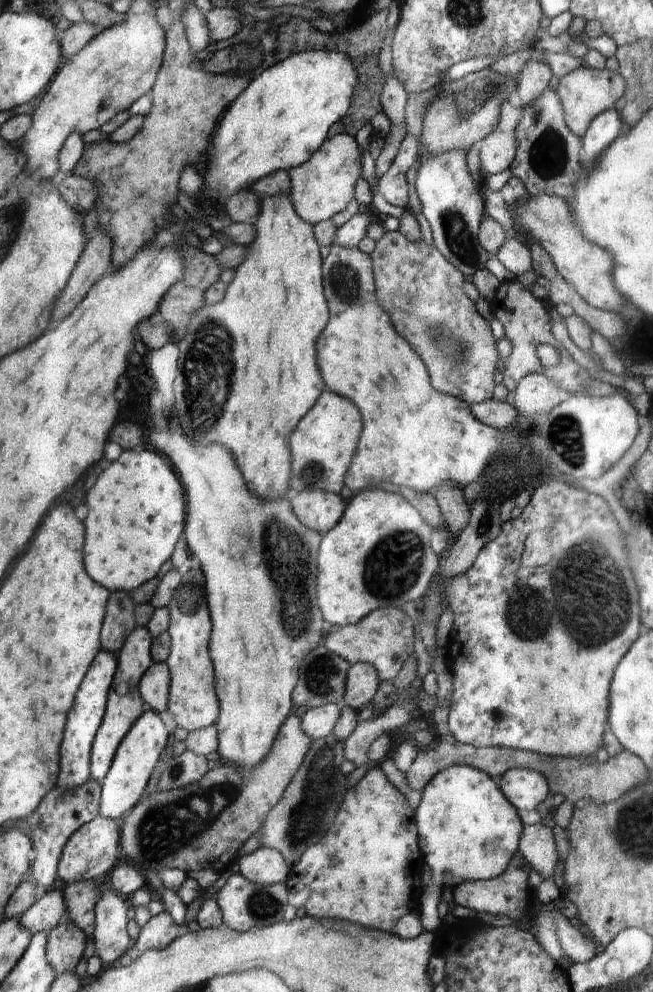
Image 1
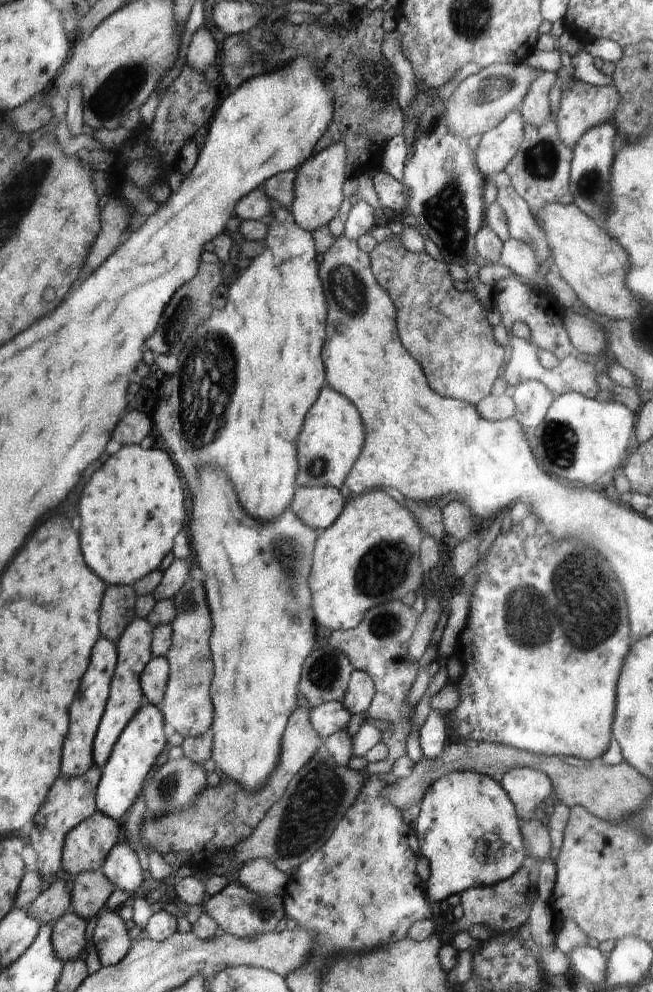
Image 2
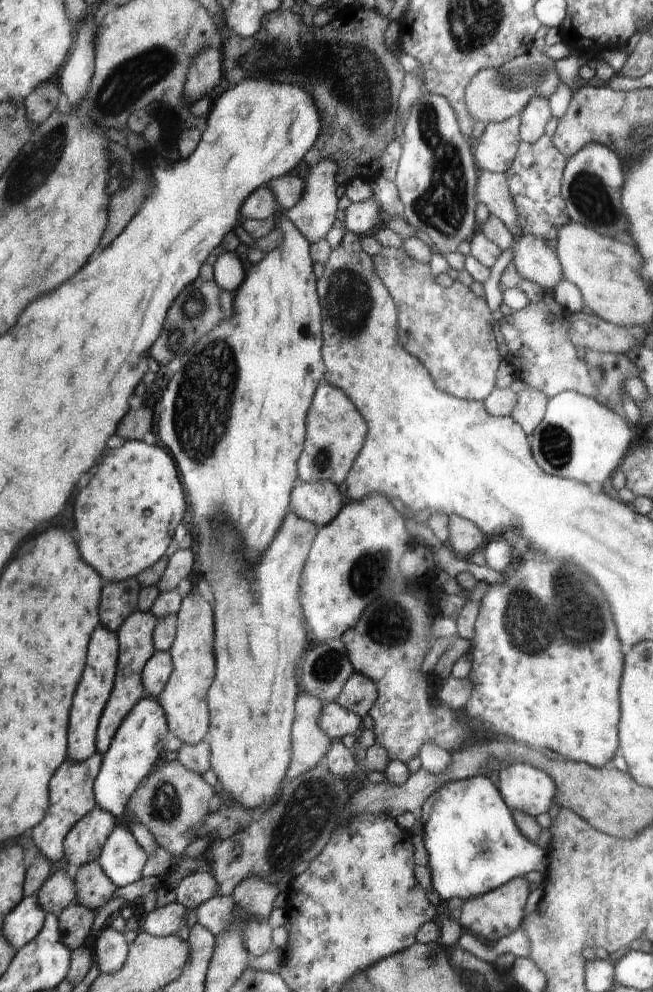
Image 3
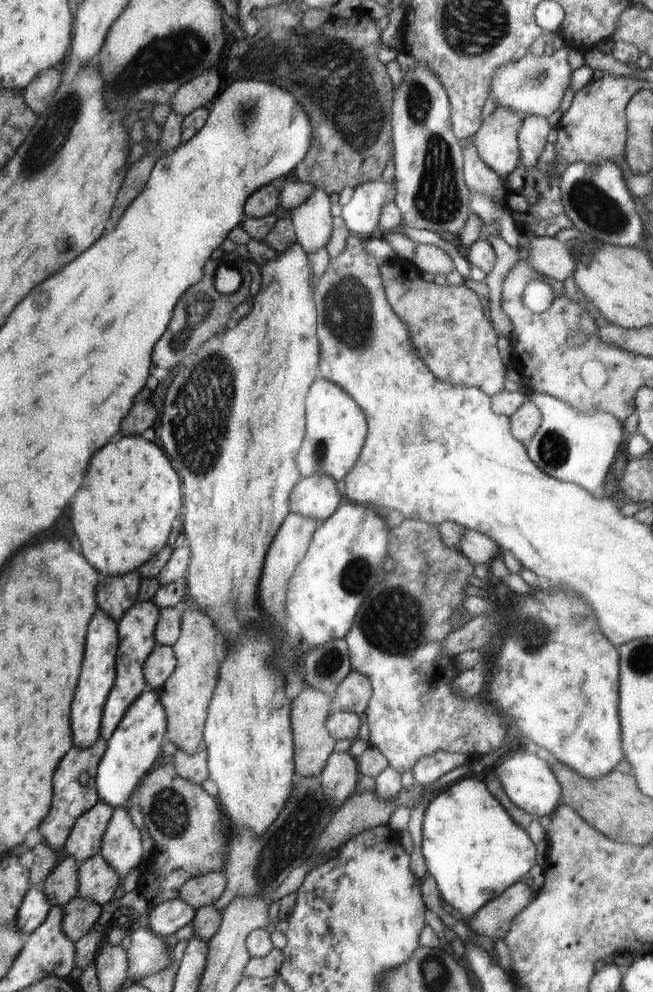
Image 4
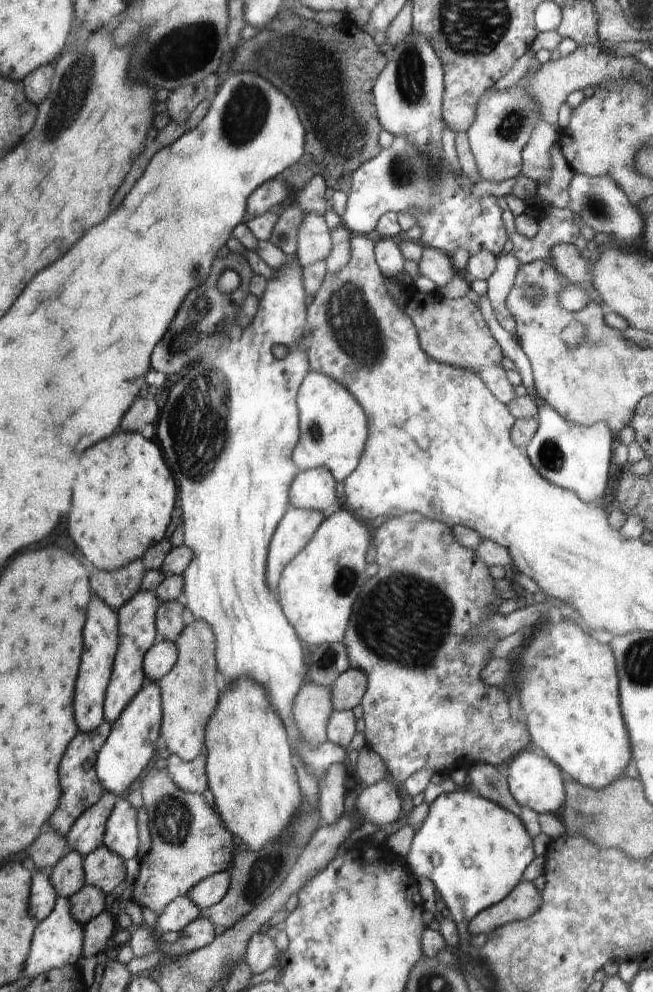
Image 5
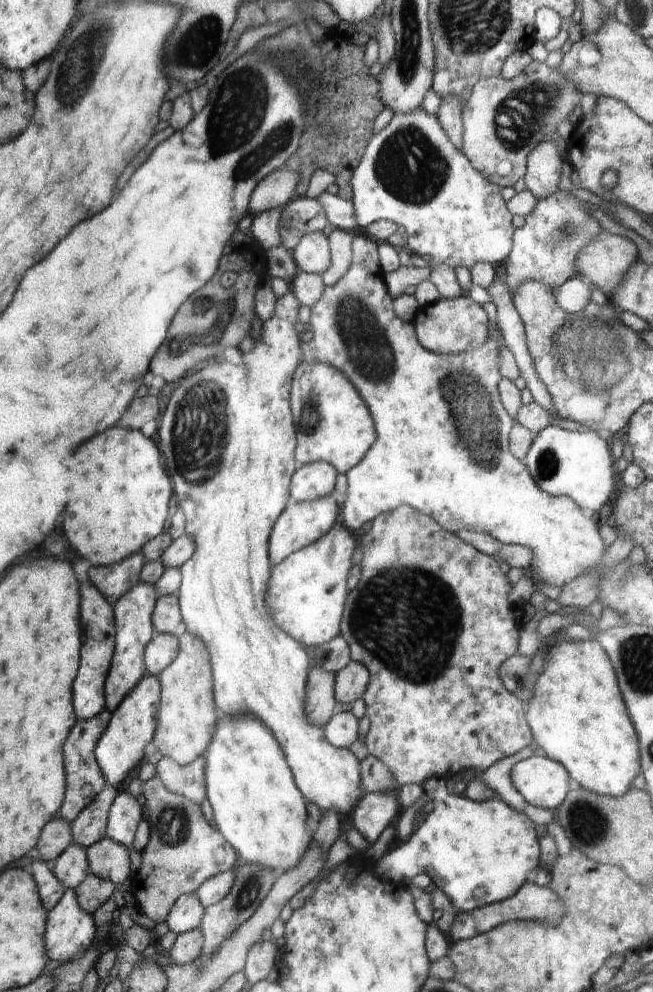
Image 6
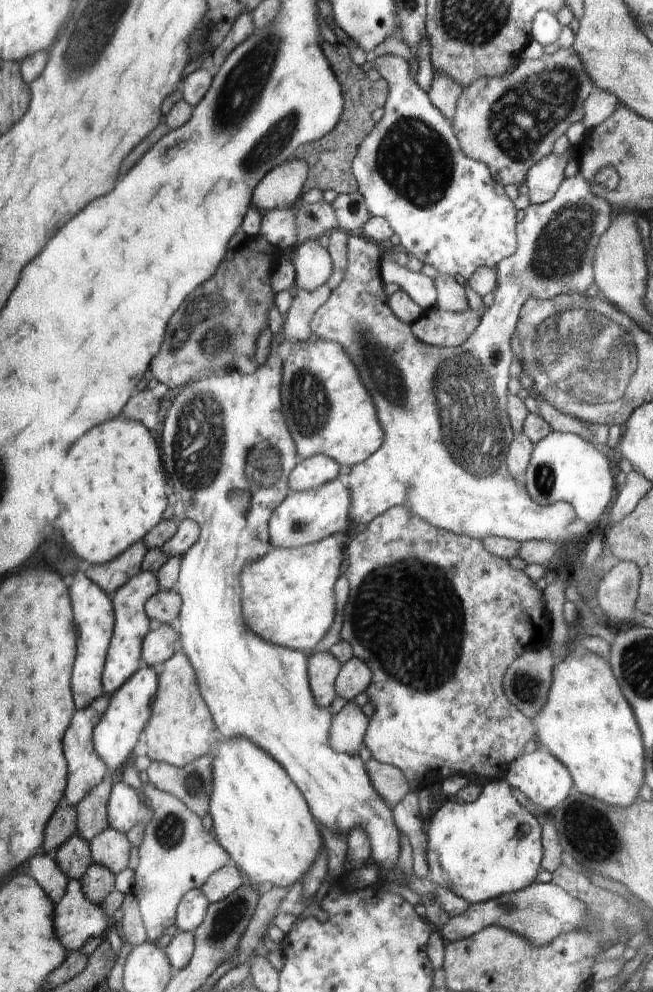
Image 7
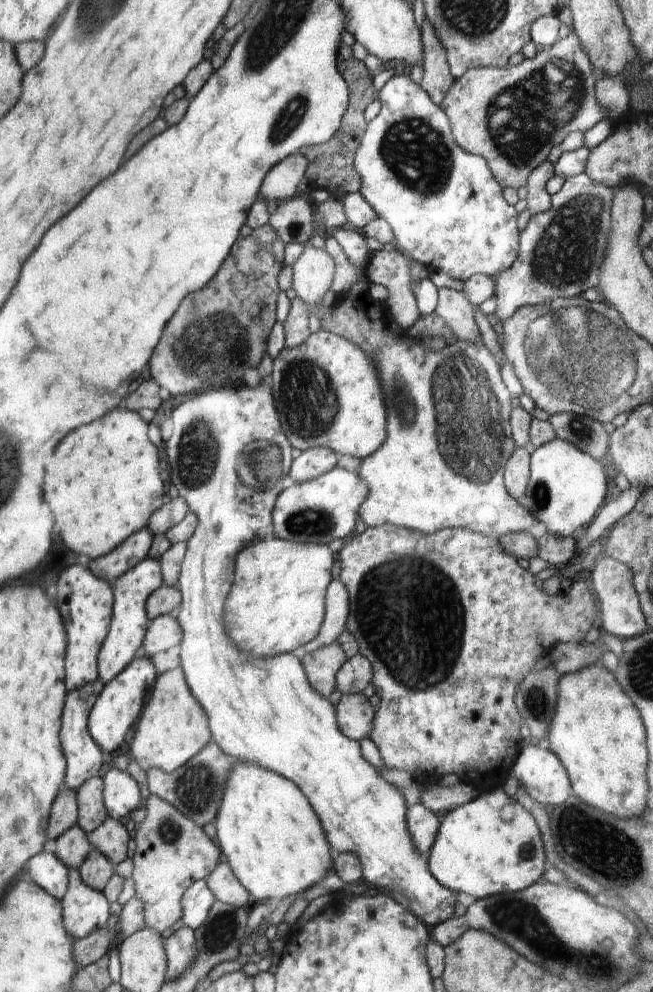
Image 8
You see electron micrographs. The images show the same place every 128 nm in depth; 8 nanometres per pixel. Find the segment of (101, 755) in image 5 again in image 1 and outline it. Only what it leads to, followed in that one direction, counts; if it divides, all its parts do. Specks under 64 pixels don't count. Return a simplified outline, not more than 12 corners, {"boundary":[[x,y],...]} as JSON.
{"boundary":[[141,715],[101,782],[100,814],[120,818],[144,794],[170,733]]}

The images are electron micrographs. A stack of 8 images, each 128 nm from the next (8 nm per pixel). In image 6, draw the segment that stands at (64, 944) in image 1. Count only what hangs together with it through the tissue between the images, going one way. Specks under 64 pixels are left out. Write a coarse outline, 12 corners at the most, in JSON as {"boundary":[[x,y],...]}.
{"boundary":[[89,873],[75,890],[80,906],[93,915],[110,900],[115,884]]}

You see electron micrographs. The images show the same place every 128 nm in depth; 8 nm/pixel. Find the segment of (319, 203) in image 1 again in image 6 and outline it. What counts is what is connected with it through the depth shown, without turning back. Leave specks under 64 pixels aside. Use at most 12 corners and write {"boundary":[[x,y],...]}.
{"boundary":[[322,231],[301,236],[292,252],[298,270],[321,275],[331,263]]}

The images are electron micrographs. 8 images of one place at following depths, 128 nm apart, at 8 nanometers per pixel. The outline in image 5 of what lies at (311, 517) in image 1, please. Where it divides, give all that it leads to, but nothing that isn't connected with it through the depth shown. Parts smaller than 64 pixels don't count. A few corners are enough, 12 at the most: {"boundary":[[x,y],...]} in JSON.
{"boundary":[[330,470],[300,472],[289,504],[328,515],[337,504]]}

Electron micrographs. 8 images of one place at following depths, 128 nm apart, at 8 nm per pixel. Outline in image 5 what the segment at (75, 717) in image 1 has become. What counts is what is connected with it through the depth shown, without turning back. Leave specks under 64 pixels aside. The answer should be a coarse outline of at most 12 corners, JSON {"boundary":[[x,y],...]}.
{"boundary":[[101,598],[86,618],[78,726],[105,721],[103,704],[119,648],[116,612]]}

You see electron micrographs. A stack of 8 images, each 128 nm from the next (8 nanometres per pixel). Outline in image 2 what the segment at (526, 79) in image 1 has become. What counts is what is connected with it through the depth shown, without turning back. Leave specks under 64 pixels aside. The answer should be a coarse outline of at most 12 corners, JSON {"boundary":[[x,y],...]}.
{"boundary":[[538,71],[518,106],[525,124],[551,114],[555,72]]}

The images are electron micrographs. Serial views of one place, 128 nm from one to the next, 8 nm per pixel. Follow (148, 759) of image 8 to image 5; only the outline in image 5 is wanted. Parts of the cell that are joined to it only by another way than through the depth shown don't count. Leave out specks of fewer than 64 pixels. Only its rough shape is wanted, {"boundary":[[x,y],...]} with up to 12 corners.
{"boundary":[[186,625],[159,682],[163,747],[190,762],[222,696],[215,634]]}

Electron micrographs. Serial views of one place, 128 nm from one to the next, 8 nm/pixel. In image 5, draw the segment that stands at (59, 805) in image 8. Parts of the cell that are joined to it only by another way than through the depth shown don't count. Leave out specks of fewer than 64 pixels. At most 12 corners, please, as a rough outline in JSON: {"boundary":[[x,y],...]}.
{"boundary":[[50,828],[30,846],[38,871],[68,851],[67,837]]}

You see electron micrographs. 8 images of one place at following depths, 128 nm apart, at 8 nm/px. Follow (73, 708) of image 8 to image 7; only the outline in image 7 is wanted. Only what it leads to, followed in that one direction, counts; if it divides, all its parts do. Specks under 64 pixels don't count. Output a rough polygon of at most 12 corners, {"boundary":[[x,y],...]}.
{"boundary":[[104,693],[74,714],[66,734],[67,804],[74,807],[109,772],[93,730],[109,708]]}

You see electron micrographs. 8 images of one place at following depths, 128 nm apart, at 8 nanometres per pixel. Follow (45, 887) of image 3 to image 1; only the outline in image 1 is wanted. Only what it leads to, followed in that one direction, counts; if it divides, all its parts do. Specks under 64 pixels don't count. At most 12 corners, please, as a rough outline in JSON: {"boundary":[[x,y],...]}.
{"boundary":[[41,892],[20,917],[32,934],[48,935],[65,912],[63,894]]}

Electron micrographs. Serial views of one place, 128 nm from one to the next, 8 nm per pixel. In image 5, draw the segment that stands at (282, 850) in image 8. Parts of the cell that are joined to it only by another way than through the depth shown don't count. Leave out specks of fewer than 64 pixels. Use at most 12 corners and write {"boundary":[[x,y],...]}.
{"boundary":[[234,682],[206,724],[224,826],[259,851],[301,795],[266,691]]}

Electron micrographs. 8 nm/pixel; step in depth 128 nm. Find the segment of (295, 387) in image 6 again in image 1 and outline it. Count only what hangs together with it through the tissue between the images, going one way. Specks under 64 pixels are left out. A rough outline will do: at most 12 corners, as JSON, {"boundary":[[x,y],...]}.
{"boundary":[[324,390],[290,434],[291,492],[339,495],[362,418]]}

